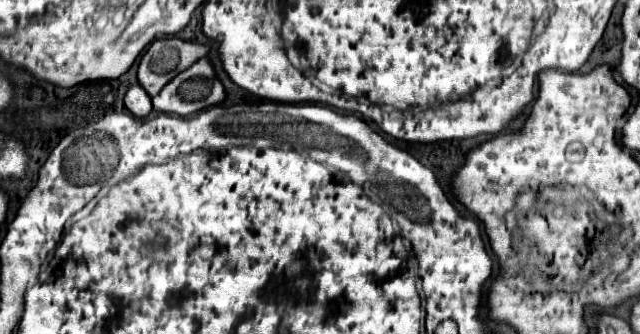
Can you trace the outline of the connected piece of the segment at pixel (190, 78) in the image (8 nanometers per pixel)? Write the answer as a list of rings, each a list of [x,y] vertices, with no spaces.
[[[199,59],[187,71],[181,71],[157,97],[153,97],[153,109],[159,113],[173,115],[191,115],[211,105],[217,105],[225,99],[225,89],[219,79],[215,79],[215,71],[209,59]]]

